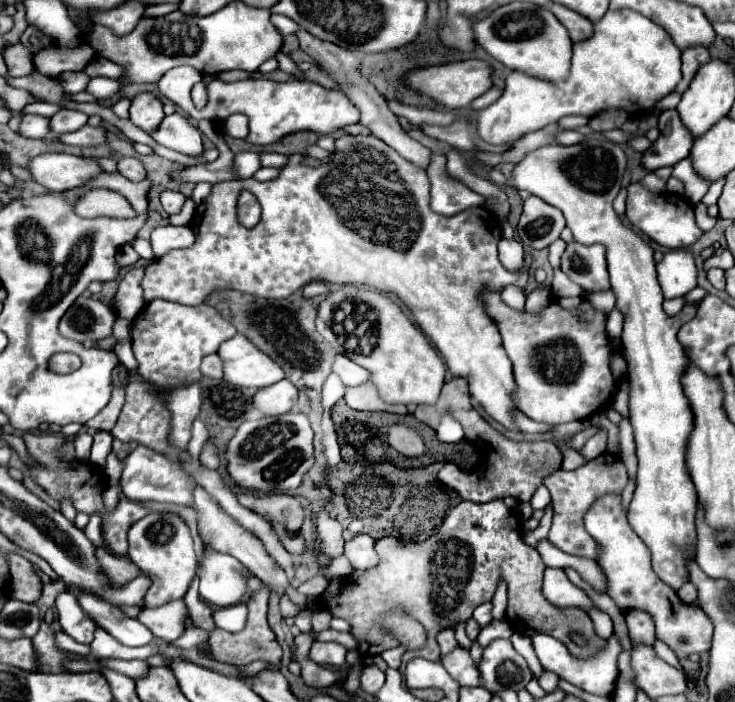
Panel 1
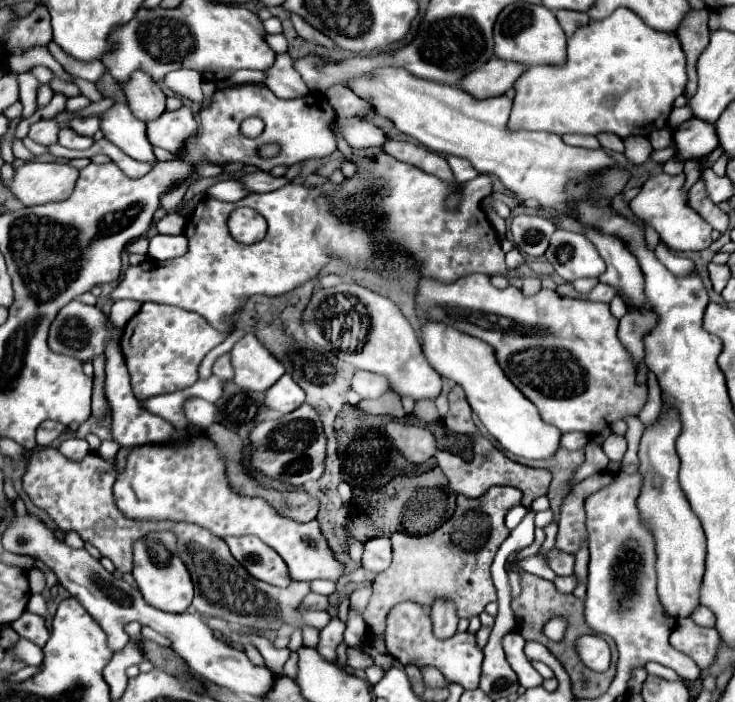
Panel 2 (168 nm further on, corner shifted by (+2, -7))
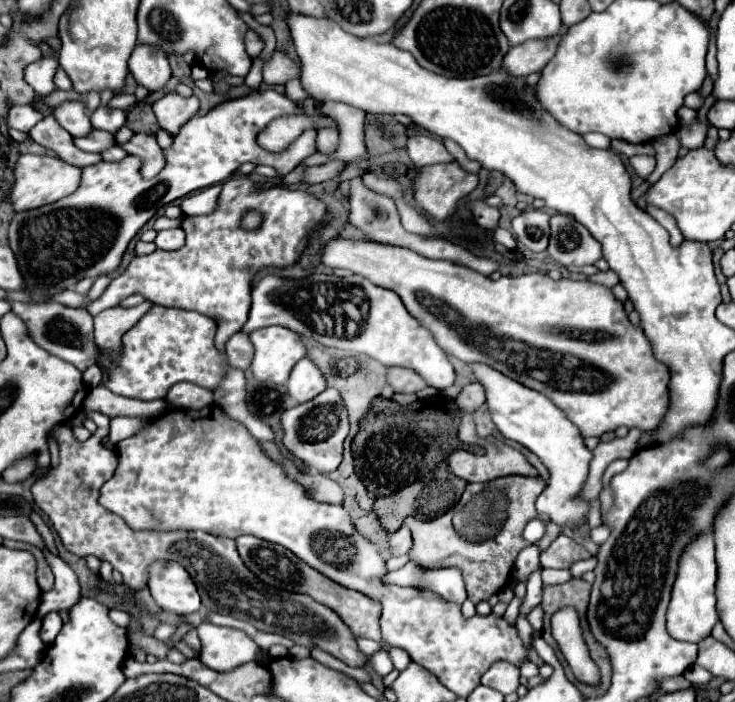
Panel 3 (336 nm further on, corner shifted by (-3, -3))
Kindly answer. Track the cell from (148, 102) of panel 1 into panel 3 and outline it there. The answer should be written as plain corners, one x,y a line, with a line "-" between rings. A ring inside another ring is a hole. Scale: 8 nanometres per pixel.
137,45
131,53
129,69
135,81
147,87
151,93
163,89
171,77
167,53
161,53
161,49
153,49
153,45

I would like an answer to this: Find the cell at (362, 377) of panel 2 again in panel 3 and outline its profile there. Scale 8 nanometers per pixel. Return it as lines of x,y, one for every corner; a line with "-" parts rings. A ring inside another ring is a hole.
389,367
387,383
395,389
395,393
417,393
427,387
427,381
419,373
401,367

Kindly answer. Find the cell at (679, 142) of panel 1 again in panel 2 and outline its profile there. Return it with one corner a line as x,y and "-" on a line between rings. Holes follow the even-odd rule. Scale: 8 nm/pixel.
688,119
674,129
672,143
676,147
676,157
690,161
712,153
718,145
718,137
714,133
714,125
700,119

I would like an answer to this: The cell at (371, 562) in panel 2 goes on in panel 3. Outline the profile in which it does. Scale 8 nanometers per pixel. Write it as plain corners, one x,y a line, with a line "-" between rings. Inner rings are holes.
401,527
391,535
391,553
393,555
405,555
413,547
413,537
407,527

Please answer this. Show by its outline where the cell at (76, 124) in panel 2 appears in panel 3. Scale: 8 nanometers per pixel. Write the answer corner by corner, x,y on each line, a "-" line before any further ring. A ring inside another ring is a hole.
97,107
91,113
91,123
95,129
103,129
109,133
117,133
125,125
127,113
123,109
111,109
111,107

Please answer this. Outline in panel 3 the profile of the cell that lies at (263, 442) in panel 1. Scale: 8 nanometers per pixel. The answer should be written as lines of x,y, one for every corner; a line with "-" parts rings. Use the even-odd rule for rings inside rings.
327,389
315,399
283,411
283,445
305,465
321,473
331,473
343,459
343,441
349,435
349,415
337,389

